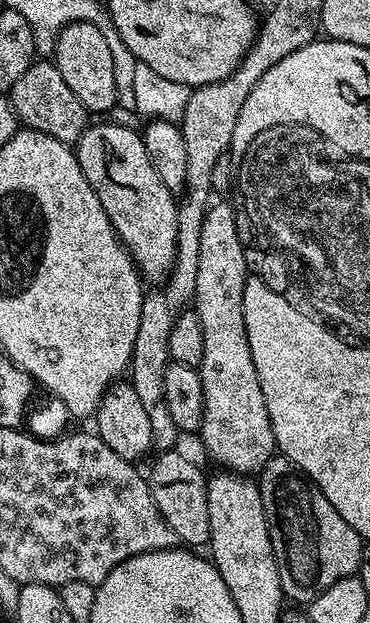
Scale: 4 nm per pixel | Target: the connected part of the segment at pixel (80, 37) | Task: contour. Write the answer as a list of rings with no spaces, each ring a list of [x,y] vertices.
[[[76,21],[58,35],[53,42],[51,60],[57,66],[63,83],[75,91],[90,114],[105,113],[117,101],[117,65],[113,62],[113,49],[104,37],[102,26],[89,21]]]

